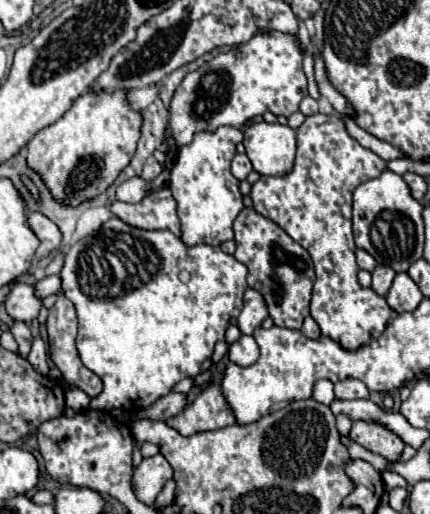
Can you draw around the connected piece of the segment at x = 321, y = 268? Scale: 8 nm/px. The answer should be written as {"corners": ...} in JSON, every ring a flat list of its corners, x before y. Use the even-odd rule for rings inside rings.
{"corners":[[313,114,307,116,305,122,297,128,297,154,293,162,293,170,285,176,261,176,251,186,251,200,253,208,279,224,295,242,299,242,313,258,317,280,313,284,311,292,311,316,319,324,321,334,339,342,345,350,357,350,361,346,367,346,367,342,379,338,389,322,391,308,387,306,385,298,375,294,371,288,363,288,357,282,359,266,355,262,355,240,351,230,351,194,353,190,371,180,377,178,385,170,387,162,379,158,375,152,363,148,357,140,353,140,345,128,345,122,339,114]]}

